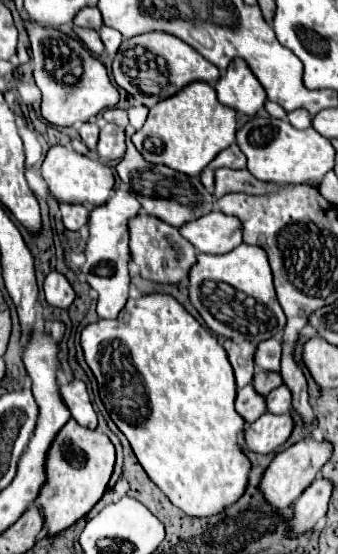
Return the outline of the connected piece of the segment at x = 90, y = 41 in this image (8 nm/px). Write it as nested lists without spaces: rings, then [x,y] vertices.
[[[73,27],[73,31],[75,31],[75,35],[79,37],[79,41],[93,53],[93,55],[103,55],[105,53],[105,47],[103,47],[103,43],[101,43],[101,39],[99,39],[99,33],[95,31],[95,29],[85,29],[85,27]]]

